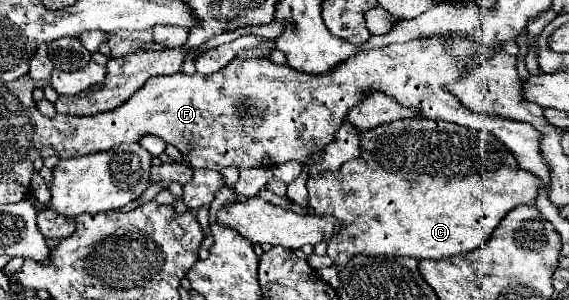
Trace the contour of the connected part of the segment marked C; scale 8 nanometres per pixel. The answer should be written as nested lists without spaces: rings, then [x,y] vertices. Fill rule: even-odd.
[[[410,118],[410,120],[396,120],[390,124],[380,124],[372,130],[360,132],[360,156],[354,160],[348,160],[338,172],[320,172],[318,176],[310,176],[310,180],[306,182],[308,188],[308,208],[312,214],[316,216],[334,216],[336,220],[342,220],[342,232],[338,232],[338,236],[334,236],[334,240],[328,242],[328,256],[336,262],[336,266],[344,268],[348,260],[352,260],[354,256],[412,256],[412,258],[450,258],[454,254],[462,254],[462,252],[470,252],[474,248],[478,248],[486,238],[490,238],[490,234],[494,232],[494,228],[498,226],[498,222],[518,204],[534,204],[538,188],[540,188],[540,180],[530,176],[528,172],[522,172],[514,160],[514,156],[504,148],[504,144],[500,144],[490,132],[480,132],[480,130],[472,130],[466,126],[458,126],[458,124],[450,124],[450,122],[442,122],[442,120],[424,120],[424,118]]]

